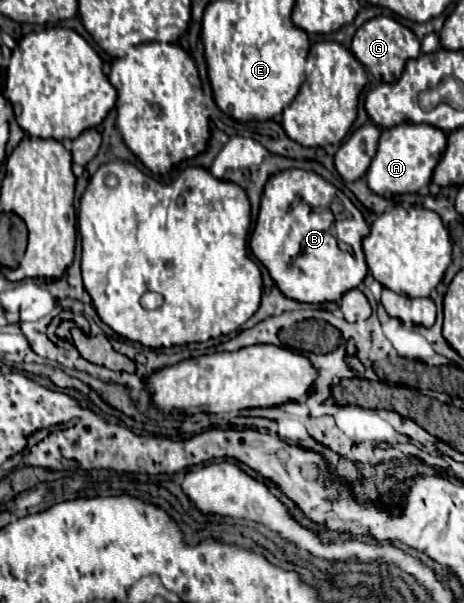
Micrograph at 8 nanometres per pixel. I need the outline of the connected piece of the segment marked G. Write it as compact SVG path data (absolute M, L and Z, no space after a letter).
M377 16L369 22L365 22L353 36L353 44L351 44L351 52L355 54L355 58L373 74L375 80L379 82L397 82L403 68L405 68L405 62L411 60L411 58L417 58L421 54L421 48L419 48L419 40L417 36L405 28L403 24L395 22L393 18L387 18L387 16Z

